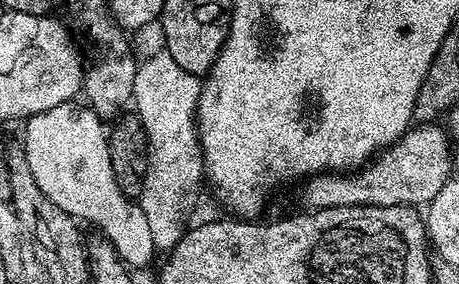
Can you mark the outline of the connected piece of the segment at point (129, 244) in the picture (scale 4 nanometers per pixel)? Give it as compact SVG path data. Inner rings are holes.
M68 102L27 118L24 125L26 127L25 138L21 141L21 147L26 162L29 163L30 173L36 179L37 186L55 206L59 206L61 210L65 210L75 219L85 222L87 220L101 226L100 233L110 241L117 250L118 256L128 267L145 266L157 252L150 218L134 199L129 199L124 194L115 180L104 121L91 107L78 104L77 102Z

